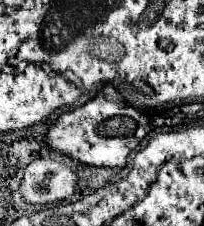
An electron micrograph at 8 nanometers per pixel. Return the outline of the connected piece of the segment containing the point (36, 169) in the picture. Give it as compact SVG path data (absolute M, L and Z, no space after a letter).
M38 158L26 168L24 196L30 204L52 204L70 198L76 182L76 172L66 164L52 158Z

